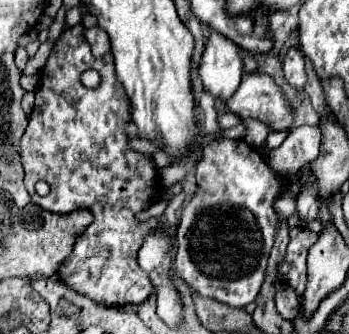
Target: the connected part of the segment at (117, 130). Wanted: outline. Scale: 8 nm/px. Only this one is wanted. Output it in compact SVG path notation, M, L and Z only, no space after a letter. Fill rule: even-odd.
M76 25L74 29L64 31L54 43L50 61L52 63L46 63L46 67L40 71L40 87L36 91L34 111L20 141L22 167L26 171L26 191L30 193L32 203L54 213L70 213L76 209L90 209L94 213L94 223L84 231L84 235L78 237L78 247L74 247L72 255L60 267L60 277L68 287L108 307L142 303L150 297L154 285L150 283L150 277L142 271L142 267L138 267L138 247L144 243L146 235L164 227L160 217L152 217L148 221L138 219L138 213L148 209L152 201L160 199L162 185L158 183L154 161L150 155L138 153L128 145L130 139L124 131L124 125L132 121L130 99L114 75L112 53L106 53L106 57L102 59L94 59L90 45L80 33L80 25ZM86 69L96 69L100 73L102 81L96 89L86 89L80 83L80 75ZM40 179L50 183L50 195L46 197L40 197L34 191L34 185Z

